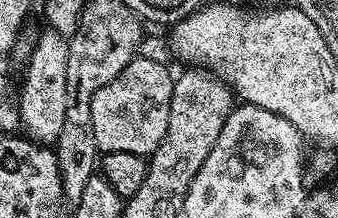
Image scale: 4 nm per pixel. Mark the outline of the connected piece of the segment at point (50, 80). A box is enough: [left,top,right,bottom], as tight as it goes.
[18,30,67,146]

